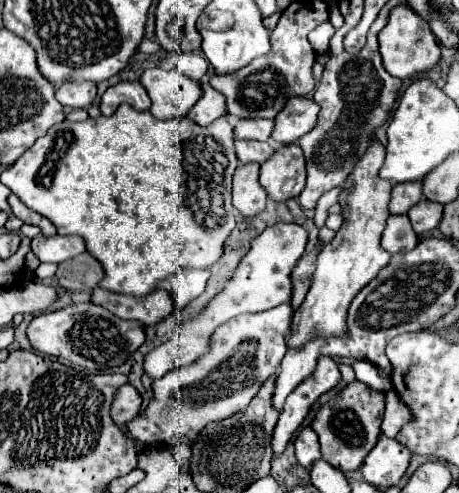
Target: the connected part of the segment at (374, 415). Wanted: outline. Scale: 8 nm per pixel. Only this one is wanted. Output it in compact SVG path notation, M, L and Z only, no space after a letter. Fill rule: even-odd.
M353 380L351 384L347 384L333 400L325 402L317 410L317 414L311 422L311 428L319 436L321 456L341 472L357 470L363 464L365 456L377 444L383 408L385 408L385 404L383 404L381 392L371 390L367 384L361 384L359 380Z

